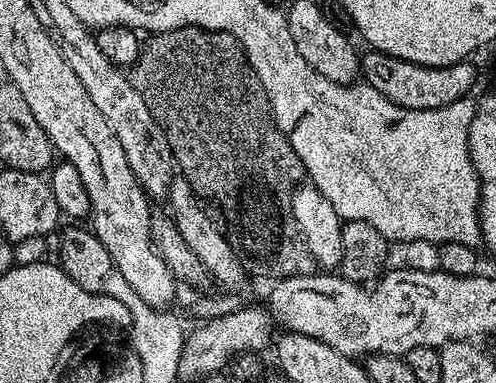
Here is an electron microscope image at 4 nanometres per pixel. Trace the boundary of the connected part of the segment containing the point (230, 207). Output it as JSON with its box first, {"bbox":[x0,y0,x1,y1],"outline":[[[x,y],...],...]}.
{"bbox":[127,26,311,278],"outline":[[[192,26],[175,29],[173,32],[158,32],[150,35],[140,45],[136,63],[133,64],[127,77],[134,84],[135,90],[142,95],[147,108],[154,115],[155,122],[158,123],[163,130],[163,134],[166,135],[180,175],[193,187],[198,197],[204,198],[206,201],[216,201],[217,205],[225,211],[228,227],[232,231],[237,231],[237,236],[241,239],[241,246],[239,244],[240,251],[245,256],[246,254],[249,255],[255,263],[262,264],[273,275],[273,278],[297,276],[303,270],[308,269],[311,260],[305,250],[305,239],[301,237],[301,232],[298,230],[297,223],[293,217],[293,191],[299,187],[303,180],[301,160],[295,154],[293,147],[287,142],[285,135],[279,130],[279,126],[273,117],[267,94],[263,90],[255,70],[249,65],[249,57],[240,42],[229,32],[212,32],[206,28],[195,28]]]}

